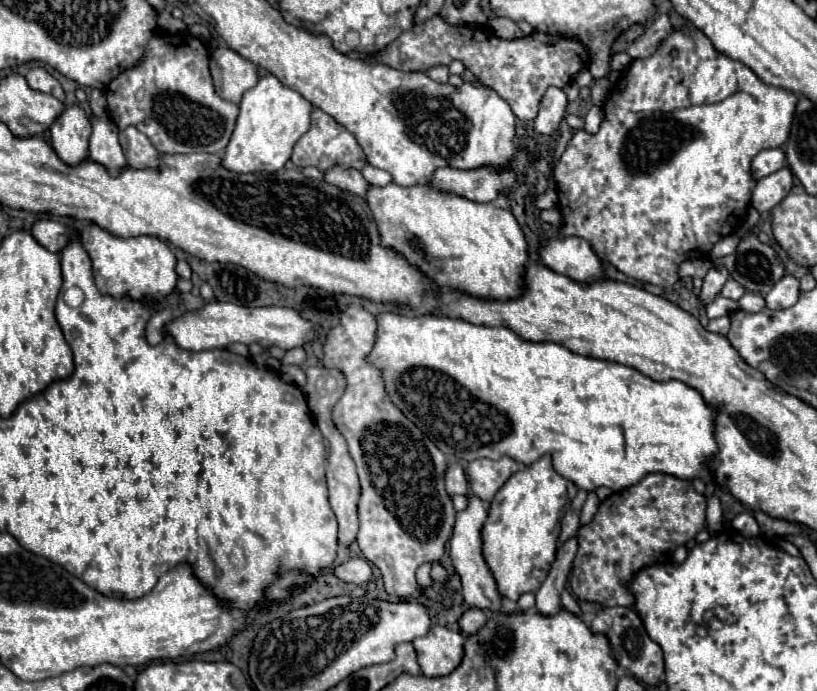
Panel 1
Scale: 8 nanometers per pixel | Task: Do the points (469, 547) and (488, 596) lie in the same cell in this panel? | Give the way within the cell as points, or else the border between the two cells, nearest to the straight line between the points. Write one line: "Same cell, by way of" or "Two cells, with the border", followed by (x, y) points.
Same cell, by way of (481, 571)

